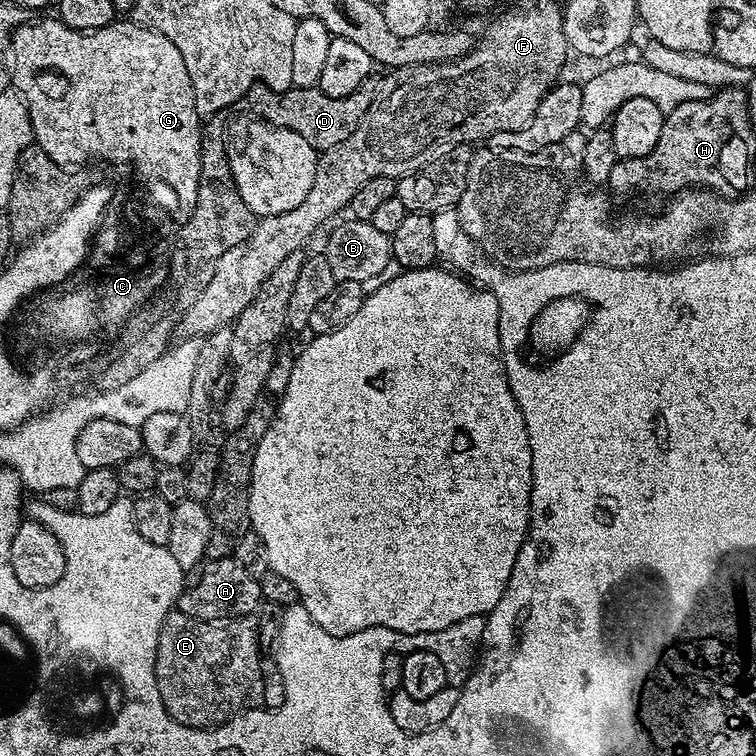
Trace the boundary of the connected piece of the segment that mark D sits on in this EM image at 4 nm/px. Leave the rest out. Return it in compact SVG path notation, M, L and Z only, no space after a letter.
M366 79L358 86L358 90L354 90L354 94L346 94L342 98L330 98L319 87L290 87L284 92L275 92L264 84L255 84L246 93L246 100L252 104L272 104L270 120L275 127L288 128L294 134L302 134L302 138L306 138L312 148L326 153L346 142L346 138L350 138L350 134L354 134L354 130L362 122L366 110L370 110L374 95L372 83L371 79Z

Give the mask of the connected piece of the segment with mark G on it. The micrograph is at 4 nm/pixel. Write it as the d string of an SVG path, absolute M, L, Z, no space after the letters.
M59 18L52 20L40 20L37 24L25 22L11 33L12 39L12 72L10 71L10 84L18 93L24 105L28 107L32 134L35 147L46 153L54 162L65 166L88 166L96 156L119 157L124 160L135 160L141 177L148 177L164 184L176 195L180 204L192 206L196 203L202 173L200 171L200 135L202 117L196 109L194 102L194 86L190 82L190 74L186 74L186 62L182 62L182 54L178 54L178 46L170 42L161 32L155 32L153 28L143 28L141 24L127 22L120 24L113 22L105 28L95 28L92 32L79 32L68 28Z

